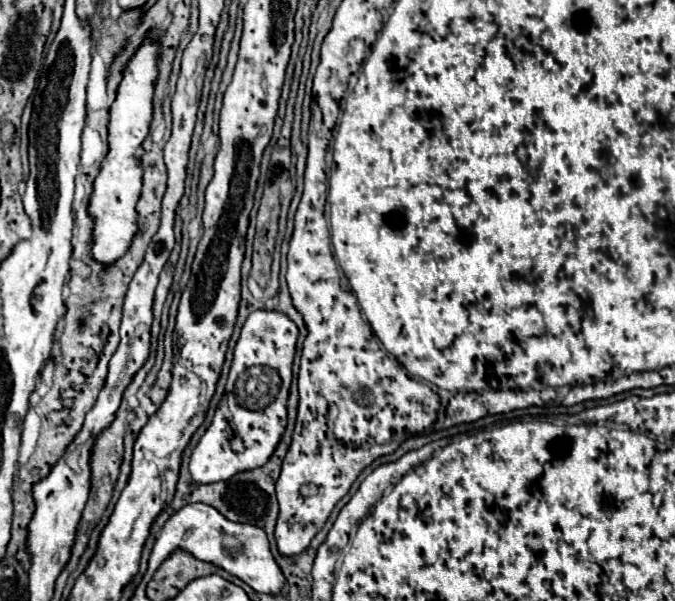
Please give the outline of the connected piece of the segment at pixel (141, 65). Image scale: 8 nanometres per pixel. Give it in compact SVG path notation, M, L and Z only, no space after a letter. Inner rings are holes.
M153 27L145 33L139 49L127 61L123 69L123 79L117 87L117 97L109 109L109 151L101 161L99 175L93 181L93 193L89 199L89 217L93 219L91 229L91 259L103 267L111 267L121 259L137 233L137 201L143 187L143 167L137 155L137 149L145 141L153 117L153 93L159 77L159 59L161 59L161 29Z

